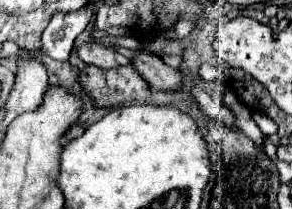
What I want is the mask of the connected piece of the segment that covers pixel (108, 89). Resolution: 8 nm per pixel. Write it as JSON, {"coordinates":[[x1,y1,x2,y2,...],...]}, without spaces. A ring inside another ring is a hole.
{"coordinates":[[131,63,117,69,87,67,79,73,79,81,99,107,143,103,149,97,149,85]]}

